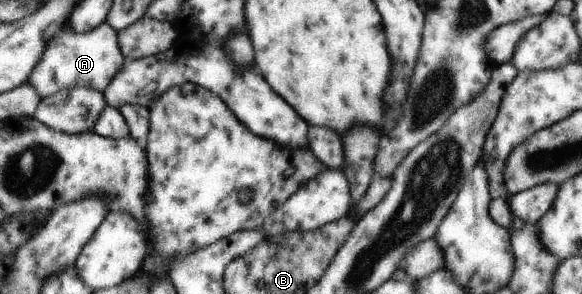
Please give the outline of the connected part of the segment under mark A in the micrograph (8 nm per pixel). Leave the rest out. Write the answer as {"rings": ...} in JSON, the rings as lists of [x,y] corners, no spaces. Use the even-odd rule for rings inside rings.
{"rings":[[[102,22],[101,26],[96,26],[90,32],[82,33],[65,27],[46,44],[46,49],[42,52],[42,60],[38,62],[37,69],[30,74],[27,83],[34,88],[34,92],[41,99],[57,94],[60,90],[74,87],[92,87],[93,90],[104,93],[110,82],[121,73],[125,62],[120,36],[106,22]]]}

